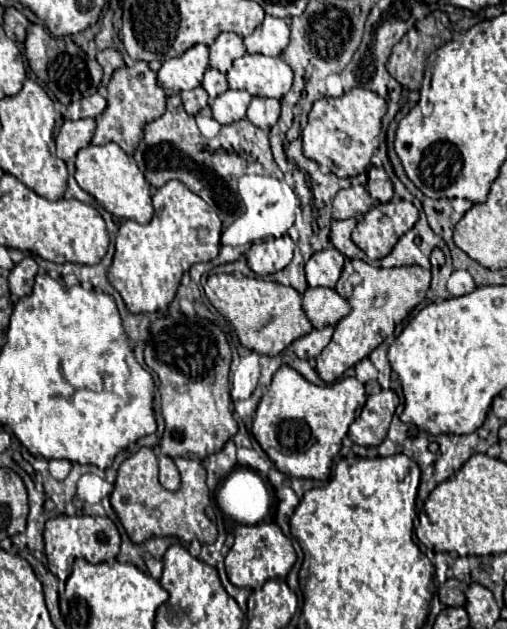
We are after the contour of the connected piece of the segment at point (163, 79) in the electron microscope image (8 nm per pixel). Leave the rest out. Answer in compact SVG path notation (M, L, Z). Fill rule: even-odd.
M194 45L186 53L172 57L172 59L162 63L162 67L158 71L158 85L164 91L188 91L188 89L194 89L202 83L202 75L206 69L208 69L208 47L206 45Z

